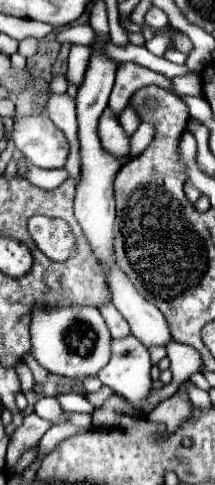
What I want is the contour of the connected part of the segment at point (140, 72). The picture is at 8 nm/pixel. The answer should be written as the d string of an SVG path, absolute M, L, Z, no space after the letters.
M133 62L119 64L115 86L113 86L113 92L111 92L111 98L109 98L109 108L113 110L113 114L119 116L123 112L123 108L125 108L125 102L131 98L131 94L137 92L139 88L147 86L147 84L157 84L161 88L171 90L169 78L165 78L165 76L161 76L157 72L147 70L143 66L137 66Z

